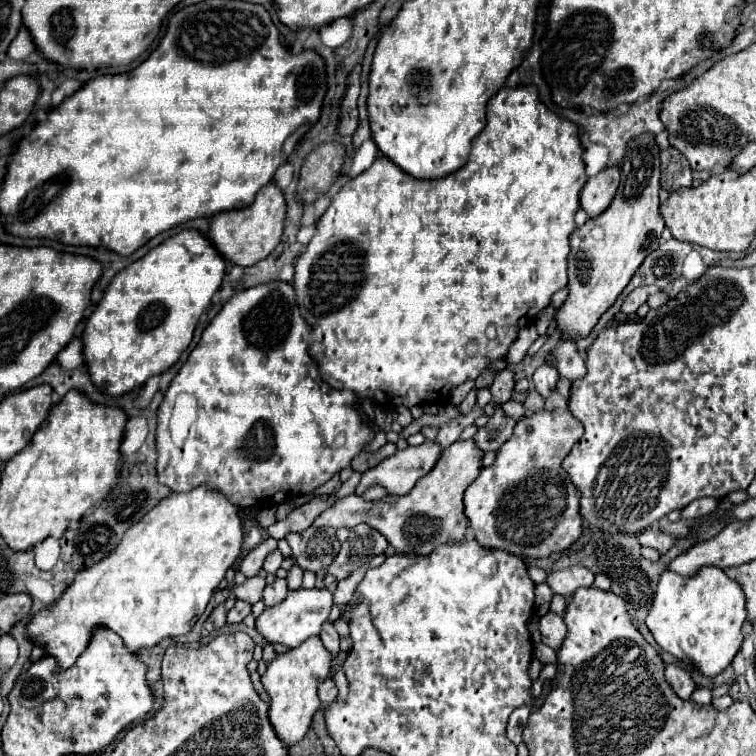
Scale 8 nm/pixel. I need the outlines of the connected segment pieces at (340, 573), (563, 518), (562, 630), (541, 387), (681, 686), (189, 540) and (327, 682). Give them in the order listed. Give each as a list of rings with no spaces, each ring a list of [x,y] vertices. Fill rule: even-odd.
[[[359,524],[351,530],[349,538],[343,542],[333,566],[329,568],[329,574],[335,574],[339,580],[347,578],[353,570],[367,564],[373,556],[383,554],[387,550],[389,542],[371,526]]]
[[[539,410],[531,418],[525,416],[515,424],[511,438],[495,452],[491,466],[481,468],[477,480],[465,490],[465,516],[475,532],[475,540],[491,550],[505,550],[521,558],[549,558],[563,552],[581,536],[581,514],[577,502],[577,490],[569,482],[569,474],[561,468],[563,458],[573,444],[581,438],[583,426],[573,418],[569,410]]]
[[[547,612],[539,620],[539,630],[541,630],[541,640],[547,646],[551,646],[553,650],[559,650],[561,642],[565,640],[565,634],[567,634],[563,618],[559,614],[555,614],[555,612]]]
[[[543,364],[533,372],[535,390],[545,398],[555,390],[557,380],[559,380],[559,374],[557,374],[557,368],[553,364]]]
[[[669,664],[669,666],[665,668],[665,678],[667,678],[667,682],[673,686],[675,694],[679,694],[679,698],[685,698],[685,700],[691,698],[693,690],[695,690],[695,682],[693,682],[693,678],[689,676],[689,672],[685,672],[685,670],[683,670],[681,666],[677,666],[677,664]]]
[[[205,486],[191,490],[169,494],[163,498],[145,518],[131,526],[123,540],[117,544],[113,554],[85,566],[77,572],[75,580],[63,592],[63,596],[47,606],[41,608],[27,624],[27,638],[43,646],[45,656],[53,656],[57,666],[55,672],[67,670],[73,662],[85,652],[93,630],[95,628],[109,628],[123,638],[123,644],[131,652],[139,652],[143,648],[151,648],[159,644],[163,638],[175,638],[187,634],[193,624],[205,612],[213,590],[225,578],[225,572],[235,564],[243,544],[243,524],[237,514],[237,508],[215,490],[205,490]]]
[[[325,678],[325,680],[319,684],[317,694],[319,694],[319,700],[321,700],[323,706],[331,704],[331,702],[337,698],[337,686],[335,686],[335,682],[333,682],[331,678]]]

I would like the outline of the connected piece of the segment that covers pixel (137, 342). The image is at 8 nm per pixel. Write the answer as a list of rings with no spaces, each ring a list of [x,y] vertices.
[[[183,230],[167,238],[121,270],[103,292],[81,334],[83,360],[97,390],[105,396],[121,396],[171,368],[191,344],[197,318],[219,290],[223,274],[225,260],[197,230]]]

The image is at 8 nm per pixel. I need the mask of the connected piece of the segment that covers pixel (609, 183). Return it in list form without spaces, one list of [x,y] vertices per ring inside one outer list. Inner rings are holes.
[[[617,166],[605,168],[585,182],[585,186],[581,190],[581,208],[587,212],[589,218],[595,218],[609,206],[617,186],[619,186],[619,168]]]

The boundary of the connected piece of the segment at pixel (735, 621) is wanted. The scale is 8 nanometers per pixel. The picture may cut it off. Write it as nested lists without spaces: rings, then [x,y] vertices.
[[[703,566],[693,576],[665,570],[659,578],[651,610],[645,618],[657,644],[677,660],[689,662],[705,676],[723,672],[743,644],[743,622],[747,618],[745,592],[721,568]]]

